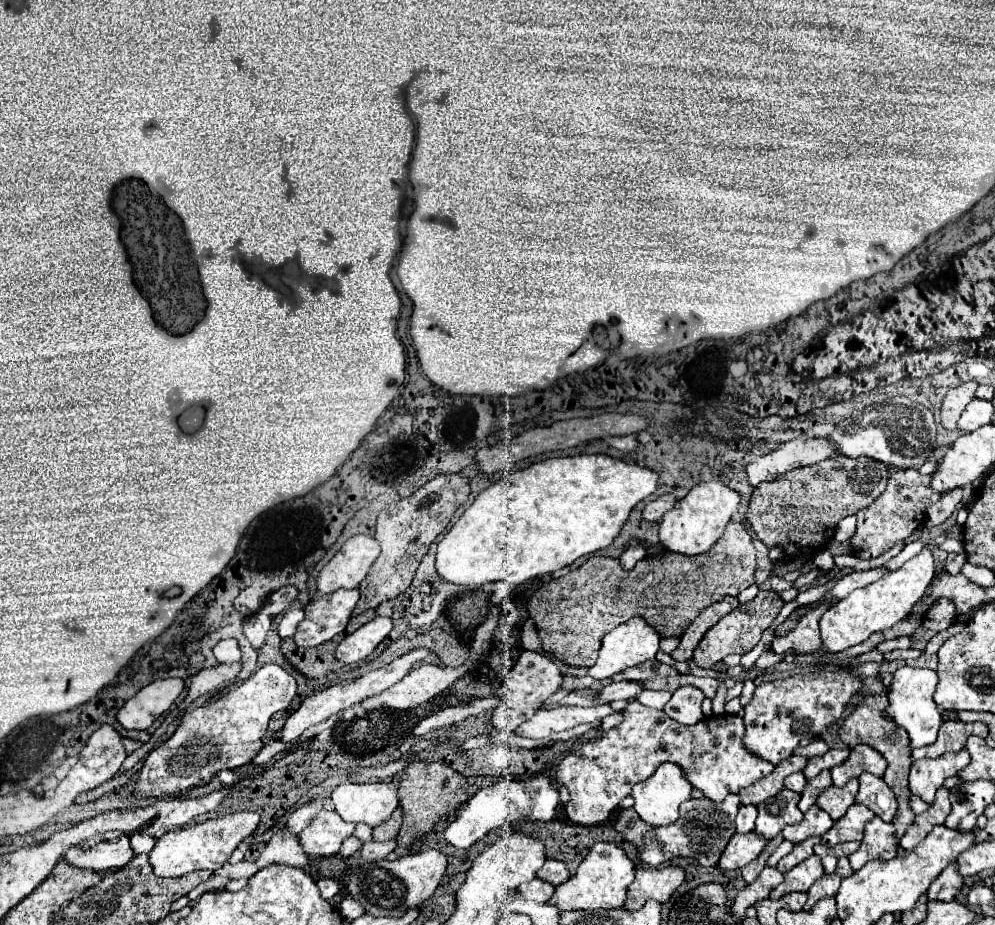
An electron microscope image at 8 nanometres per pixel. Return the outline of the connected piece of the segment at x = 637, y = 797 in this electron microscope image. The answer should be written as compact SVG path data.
M664 763L652 779L636 783L630 793L634 799L632 809L644 823L658 827L660 823L678 819L678 807L690 799L690 793L692 787L684 779L684 773L674 763Z

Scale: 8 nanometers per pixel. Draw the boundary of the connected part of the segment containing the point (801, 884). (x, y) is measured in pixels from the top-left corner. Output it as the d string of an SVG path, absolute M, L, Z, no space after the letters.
M812 855L804 859L800 865L796 865L794 869L790 869L788 873L784 873L784 881L770 893L770 897L780 899L782 895L792 893L792 891L808 891L810 885L822 875L824 875L824 869L822 869L820 857Z

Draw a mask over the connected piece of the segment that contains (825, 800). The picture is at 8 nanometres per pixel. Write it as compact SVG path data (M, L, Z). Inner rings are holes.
M850 779L844 787L828 787L818 797L816 805L824 809L832 819L840 819L846 809L854 803L854 797L858 793L858 779Z

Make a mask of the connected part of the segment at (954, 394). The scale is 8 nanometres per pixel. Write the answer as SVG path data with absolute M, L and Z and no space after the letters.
M968 381L946 393L942 407L940 407L940 421L942 421L944 429L948 429L948 431L956 429L956 421L960 419L964 407L974 399L976 389L978 389L978 383Z

